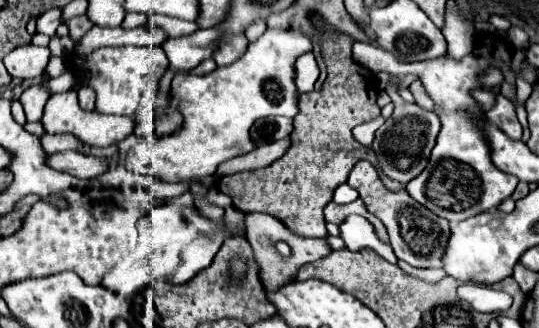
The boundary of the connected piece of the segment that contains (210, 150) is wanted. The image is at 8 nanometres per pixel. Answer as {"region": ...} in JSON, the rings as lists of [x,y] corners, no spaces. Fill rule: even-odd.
{"region":[[[266,29],[258,41],[248,45],[236,63],[218,67],[208,75],[184,75],[182,81],[172,81],[170,95],[172,101],[178,97],[178,109],[184,117],[180,129],[134,145],[124,167],[138,175],[178,183],[212,175],[220,163],[252,151],[254,143],[248,131],[256,119],[270,115],[294,117],[298,113],[292,65],[298,55],[308,51],[312,51],[312,41],[306,35]]]}

